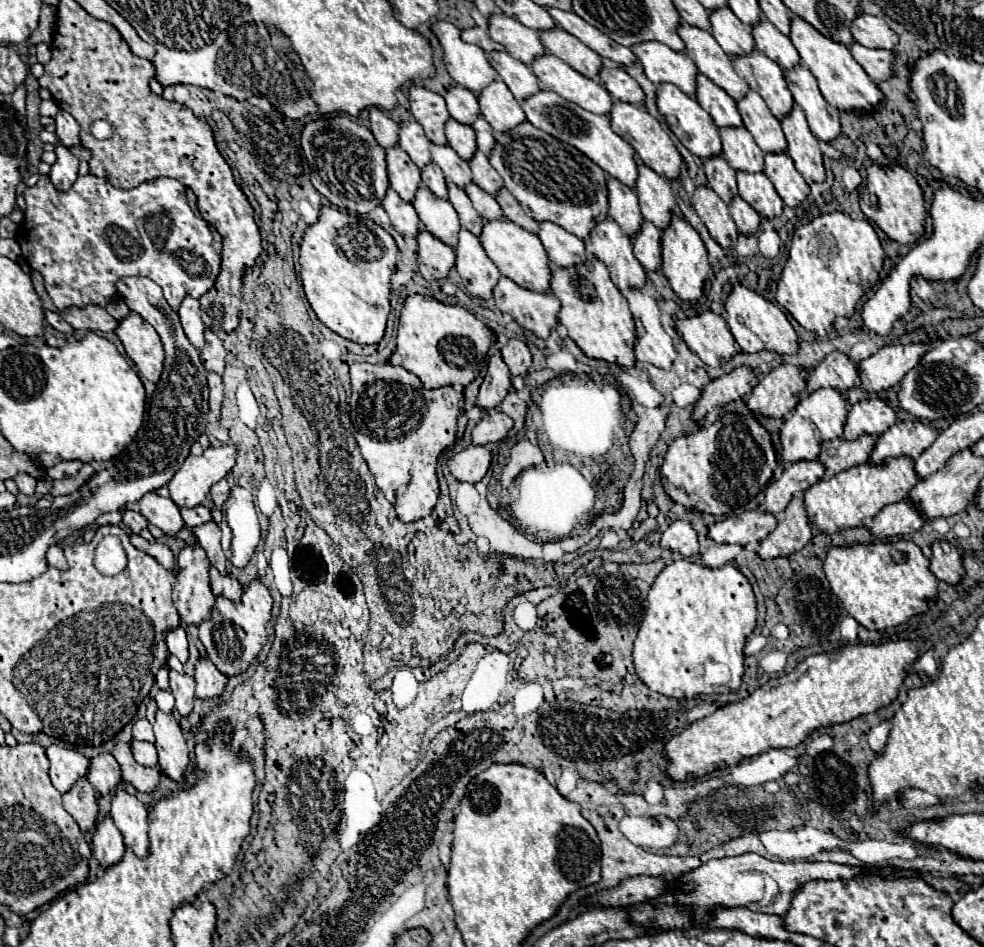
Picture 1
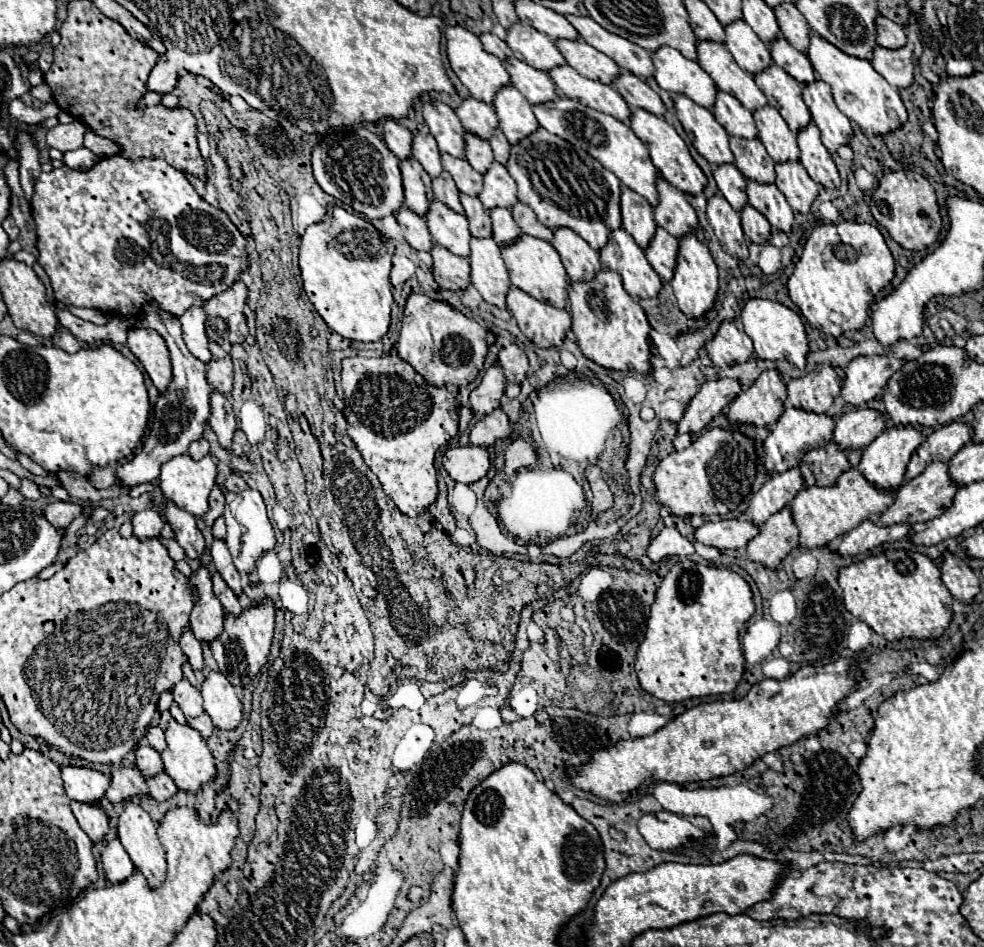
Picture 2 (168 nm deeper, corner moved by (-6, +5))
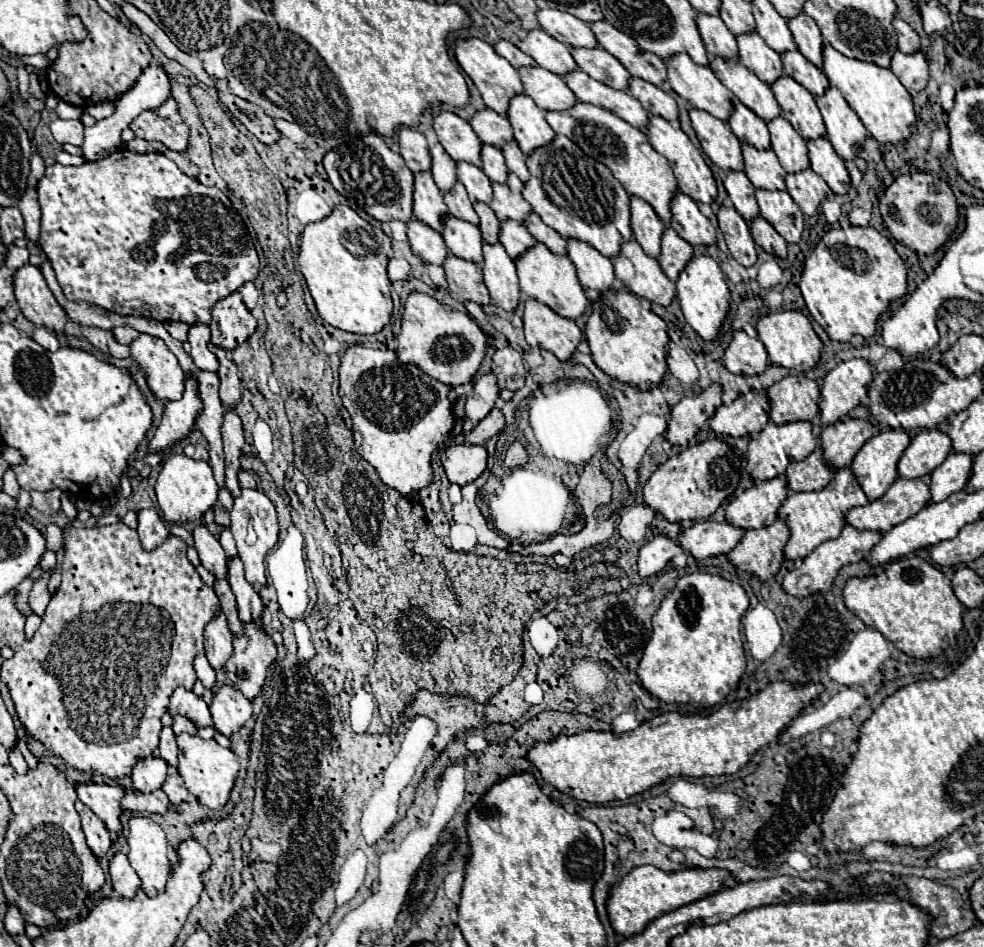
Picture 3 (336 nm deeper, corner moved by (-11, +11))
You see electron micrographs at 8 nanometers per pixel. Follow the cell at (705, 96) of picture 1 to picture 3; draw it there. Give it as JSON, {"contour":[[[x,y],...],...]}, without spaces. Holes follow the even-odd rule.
{"contour":[[[734,101],[734,113],[730,115],[728,125],[740,139],[740,143],[752,145],[756,149],[770,149],[770,135],[766,123],[742,103]]]}

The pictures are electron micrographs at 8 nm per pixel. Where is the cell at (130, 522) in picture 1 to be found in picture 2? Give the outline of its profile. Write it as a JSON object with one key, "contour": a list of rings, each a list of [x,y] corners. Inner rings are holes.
{"contour":[[[147,509],[141,513],[135,513],[133,519],[133,535],[139,539],[149,539],[149,537],[159,537],[163,529],[163,519],[157,511]]]}

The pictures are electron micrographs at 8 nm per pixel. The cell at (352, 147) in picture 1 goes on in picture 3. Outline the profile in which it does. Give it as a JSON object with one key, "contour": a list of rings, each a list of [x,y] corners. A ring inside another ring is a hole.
{"contour":[[[362,133],[338,149],[328,151],[324,157],[324,167],[334,189],[376,221],[408,223],[412,219],[414,175],[406,167],[402,155],[390,151],[376,133]]]}

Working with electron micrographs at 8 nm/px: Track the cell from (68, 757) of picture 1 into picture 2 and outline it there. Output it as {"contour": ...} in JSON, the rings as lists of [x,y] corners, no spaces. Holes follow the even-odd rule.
{"contour":[[[63,765],[61,779],[65,783],[65,791],[73,801],[85,803],[101,803],[105,789],[109,787],[109,777],[91,767],[75,767]]]}

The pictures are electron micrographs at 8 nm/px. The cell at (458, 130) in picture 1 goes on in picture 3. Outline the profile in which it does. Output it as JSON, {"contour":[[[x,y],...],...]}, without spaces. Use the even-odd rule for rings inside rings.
{"contour":[[[484,145],[482,147],[482,171],[486,173],[486,177],[490,181],[494,181],[494,183],[506,183],[508,167],[506,167],[502,151],[498,151],[496,147]]]}

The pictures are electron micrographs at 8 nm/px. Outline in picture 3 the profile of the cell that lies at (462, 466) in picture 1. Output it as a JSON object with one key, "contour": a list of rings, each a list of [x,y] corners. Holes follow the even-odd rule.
{"contour":[[[462,443],[462,445],[448,447],[444,451],[442,467],[450,483],[464,487],[466,483],[482,475],[482,471],[486,469],[486,459],[488,459],[488,453],[482,445]]]}

